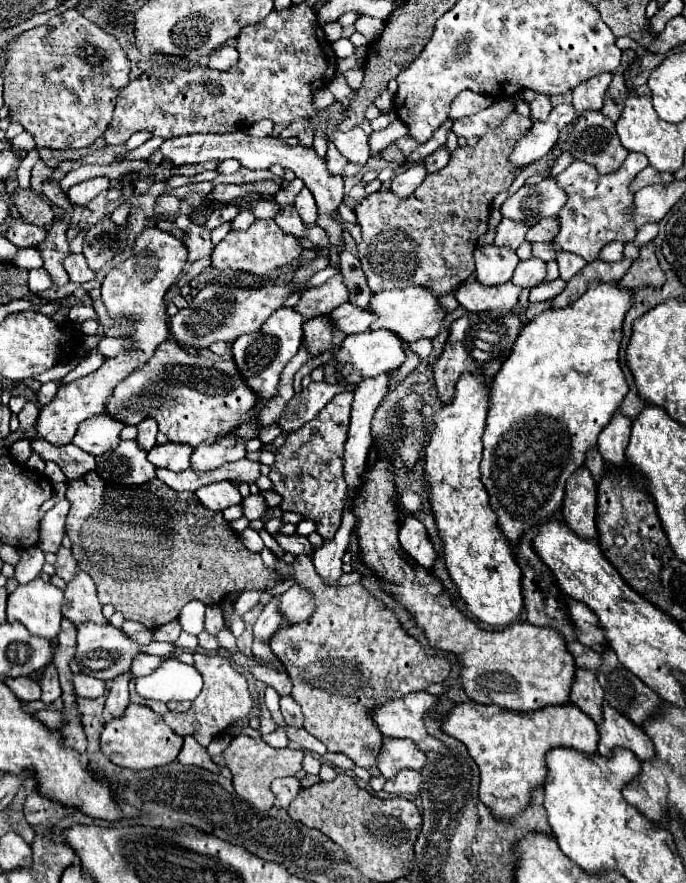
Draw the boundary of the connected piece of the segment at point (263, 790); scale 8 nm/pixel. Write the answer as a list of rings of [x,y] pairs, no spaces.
[[[238,735],[232,739],[230,747],[224,751],[226,757],[226,765],[232,771],[232,781],[234,781],[234,789],[236,793],[246,799],[248,803],[252,803],[254,807],[258,807],[260,811],[268,811],[274,805],[274,793],[270,791],[270,783],[276,777],[294,777],[300,769],[302,769],[302,759],[304,759],[304,751],[302,749],[274,749],[268,743],[264,743],[262,739],[254,739],[248,735]]]

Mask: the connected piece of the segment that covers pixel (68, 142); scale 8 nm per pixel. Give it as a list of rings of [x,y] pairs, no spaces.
[[[68,9],[48,23],[20,33],[6,47],[6,67],[2,69],[4,103],[10,107],[10,119],[22,123],[34,135],[36,147],[82,149],[90,147],[106,131],[112,121],[118,91],[130,81],[128,75],[130,61],[118,45],[118,39],[84,19],[76,9]]]

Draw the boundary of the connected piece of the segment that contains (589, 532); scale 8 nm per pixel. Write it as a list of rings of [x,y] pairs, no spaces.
[[[580,467],[570,481],[566,483],[566,495],[562,505],[564,523],[586,541],[598,539],[596,529],[596,507],[598,507],[598,491],[596,483],[586,467]]]

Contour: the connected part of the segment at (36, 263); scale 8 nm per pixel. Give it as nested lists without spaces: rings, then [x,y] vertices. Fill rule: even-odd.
[[[30,247],[30,249],[22,249],[22,251],[14,257],[12,263],[18,265],[18,267],[24,267],[24,269],[34,269],[34,267],[42,267],[42,265],[44,265],[40,253],[38,253],[36,249],[32,249],[32,247]]]

